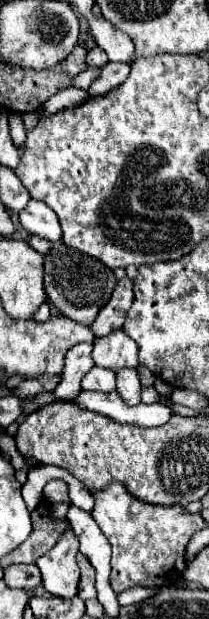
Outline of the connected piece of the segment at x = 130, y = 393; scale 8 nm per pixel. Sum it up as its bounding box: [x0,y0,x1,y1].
[117,369,141,406]

